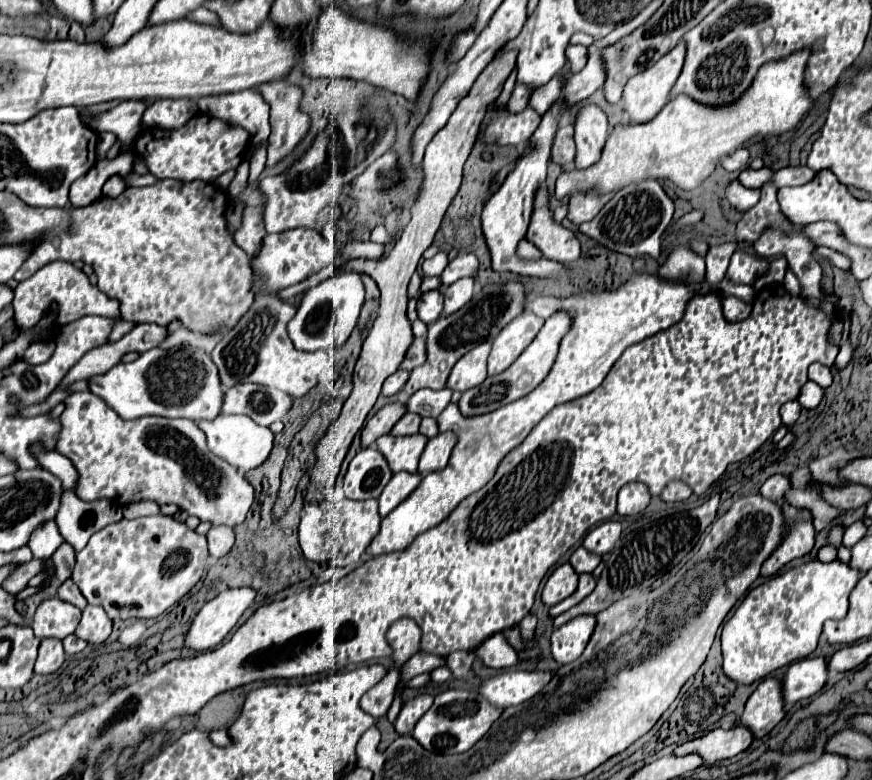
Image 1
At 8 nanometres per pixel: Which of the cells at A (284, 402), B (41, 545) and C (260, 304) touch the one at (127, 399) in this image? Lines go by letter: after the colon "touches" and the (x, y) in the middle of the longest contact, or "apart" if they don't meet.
A: touches (222, 401)
B: apart
C: touches (217, 370)

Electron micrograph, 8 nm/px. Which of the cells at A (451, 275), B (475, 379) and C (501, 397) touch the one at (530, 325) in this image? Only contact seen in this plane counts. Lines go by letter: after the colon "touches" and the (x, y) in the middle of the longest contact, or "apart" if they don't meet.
A: apart
B: touches (487, 358)
C: touches (520, 353)

